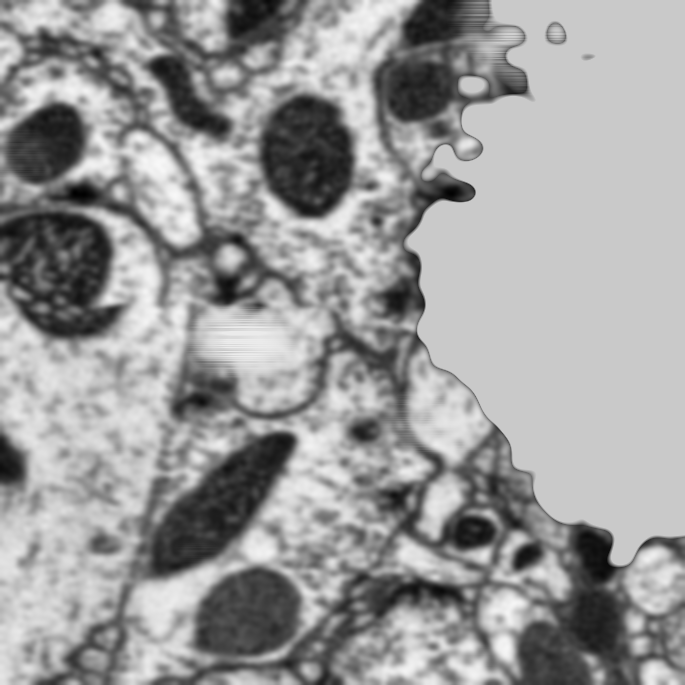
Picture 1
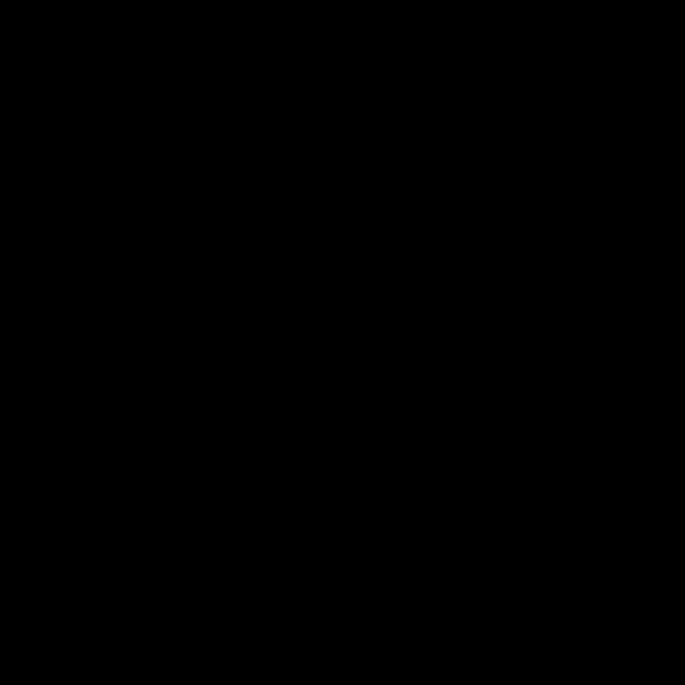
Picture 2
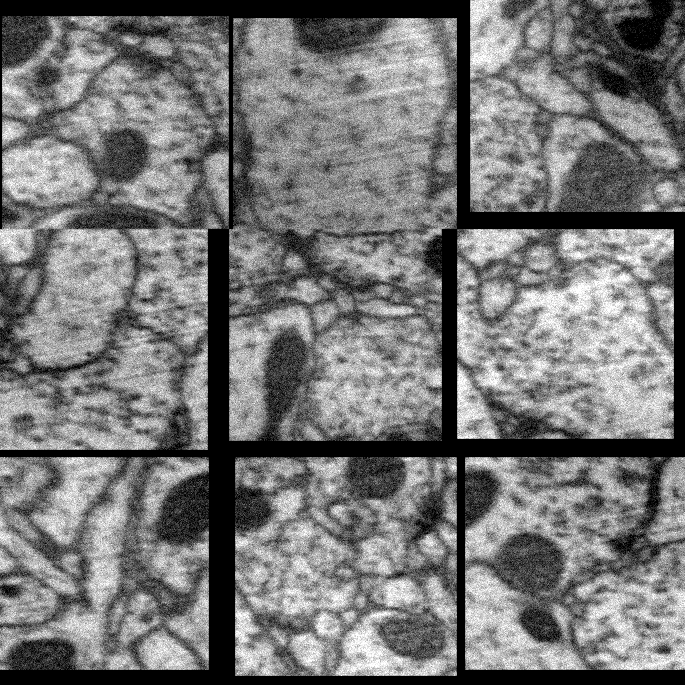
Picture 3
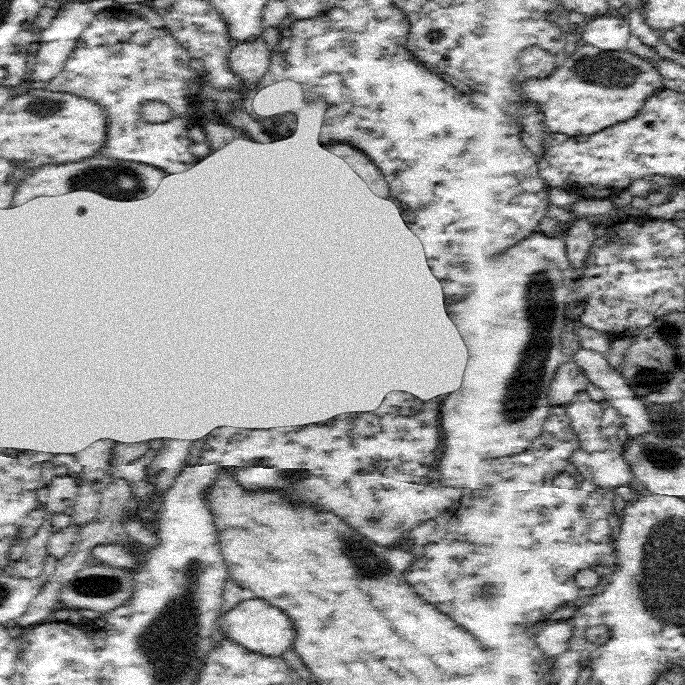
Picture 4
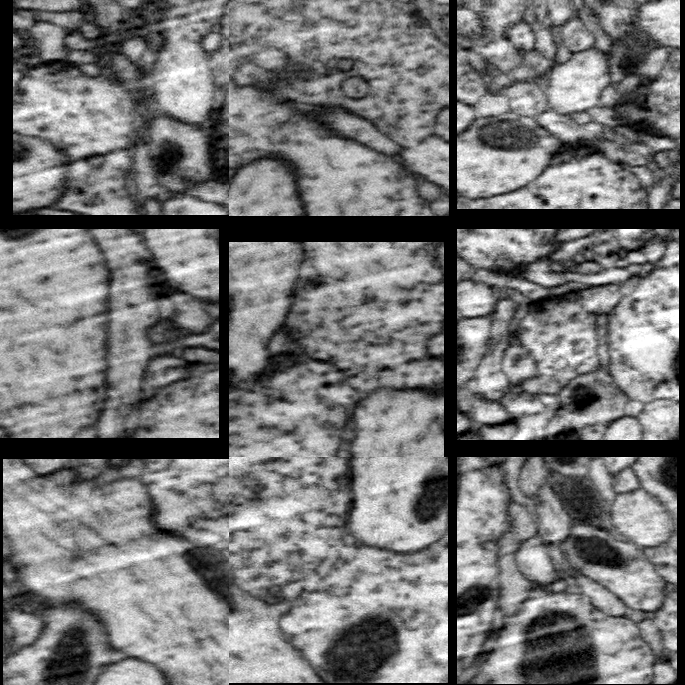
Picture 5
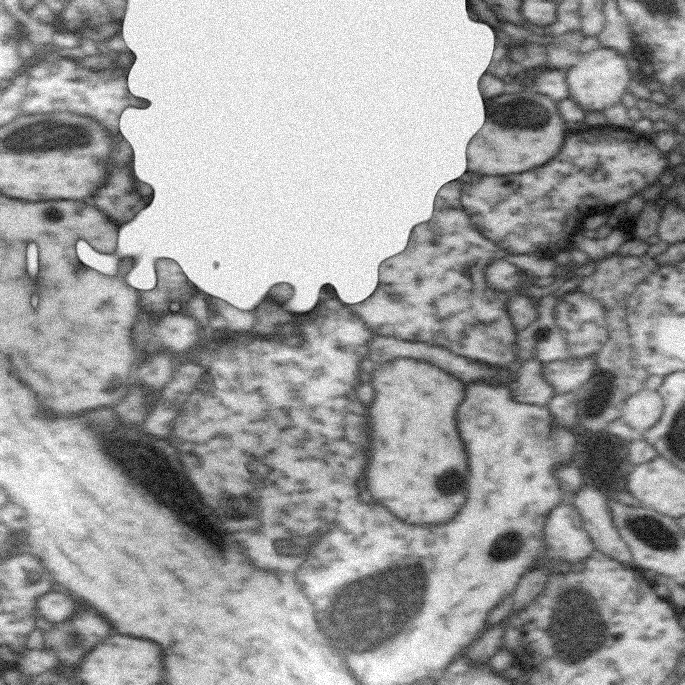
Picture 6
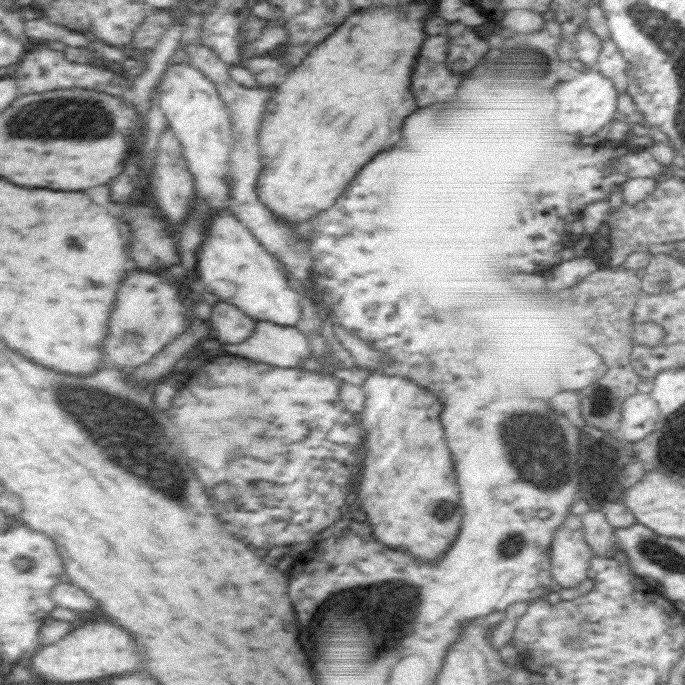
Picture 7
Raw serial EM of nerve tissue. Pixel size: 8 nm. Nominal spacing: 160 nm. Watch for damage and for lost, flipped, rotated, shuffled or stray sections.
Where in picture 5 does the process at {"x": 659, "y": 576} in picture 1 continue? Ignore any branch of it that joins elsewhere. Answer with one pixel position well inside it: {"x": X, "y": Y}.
{"x": 643, "y": 520}

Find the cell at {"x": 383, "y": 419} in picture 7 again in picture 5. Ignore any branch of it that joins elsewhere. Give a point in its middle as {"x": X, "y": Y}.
{"x": 401, "y": 473}

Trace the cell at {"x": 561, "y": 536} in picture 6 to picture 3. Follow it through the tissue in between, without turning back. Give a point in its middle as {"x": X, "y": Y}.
{"x": 555, "y": 94}

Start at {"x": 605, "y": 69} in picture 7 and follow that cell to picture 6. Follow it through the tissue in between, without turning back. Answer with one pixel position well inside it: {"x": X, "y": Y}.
{"x": 615, "y": 36}

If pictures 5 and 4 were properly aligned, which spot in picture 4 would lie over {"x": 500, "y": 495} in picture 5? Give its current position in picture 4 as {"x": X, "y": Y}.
{"x": 578, "y": 411}

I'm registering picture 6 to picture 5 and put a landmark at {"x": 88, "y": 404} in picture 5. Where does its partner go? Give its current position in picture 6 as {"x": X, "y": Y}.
{"x": 125, "y": 400}

